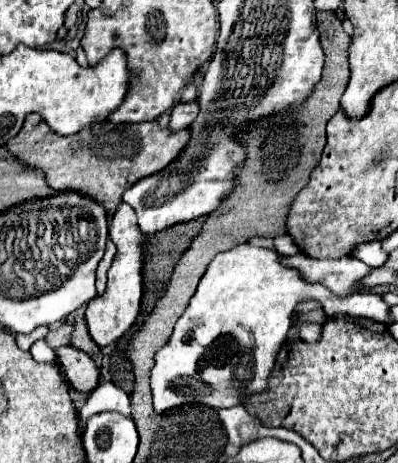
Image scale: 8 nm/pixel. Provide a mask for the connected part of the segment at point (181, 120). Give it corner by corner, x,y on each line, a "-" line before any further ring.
187,101
187,103
179,103
173,107
173,113
171,113
171,123
169,127
173,131
179,131
179,129
185,129
193,123
193,119
197,117
199,113
199,107
197,107
197,101

